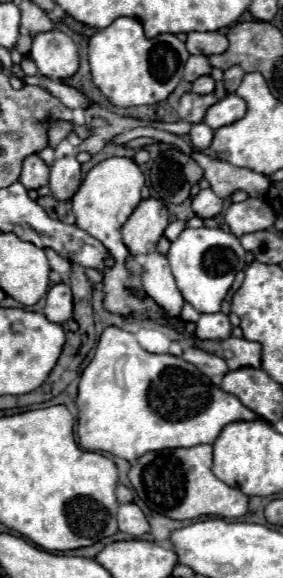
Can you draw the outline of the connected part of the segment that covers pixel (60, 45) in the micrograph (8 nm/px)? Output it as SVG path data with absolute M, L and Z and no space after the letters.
M60 29L36 35L30 57L38 73L50 79L68 79L78 71L78 47Z

